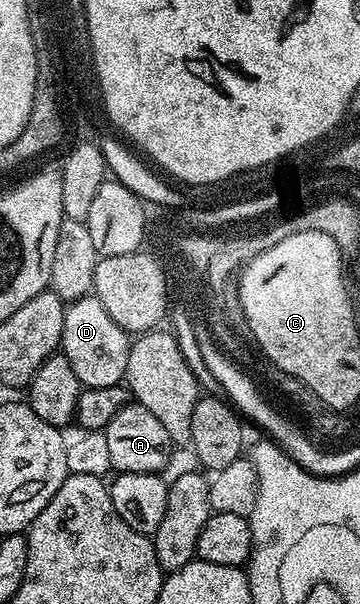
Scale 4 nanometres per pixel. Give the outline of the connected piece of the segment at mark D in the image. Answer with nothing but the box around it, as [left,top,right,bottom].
[59,295,130,388]

